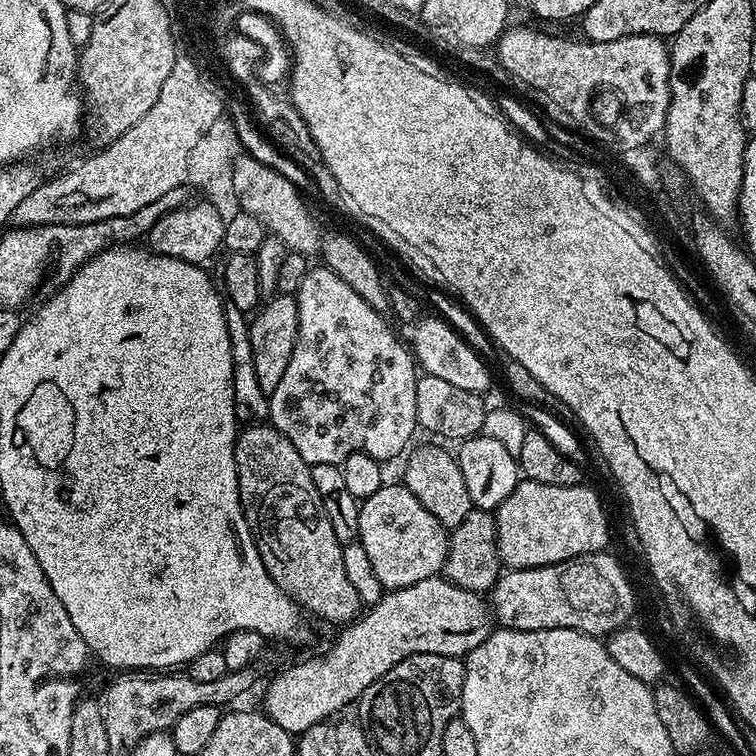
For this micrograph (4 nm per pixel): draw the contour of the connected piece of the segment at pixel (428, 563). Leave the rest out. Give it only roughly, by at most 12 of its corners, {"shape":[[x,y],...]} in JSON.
{"shape":[[403,483],[362,501],[385,590],[443,569],[449,529]]}

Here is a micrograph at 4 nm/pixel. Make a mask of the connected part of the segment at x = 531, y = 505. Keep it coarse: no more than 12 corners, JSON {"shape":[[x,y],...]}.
{"shape":[[521,479],[494,509],[505,569],[603,552],[587,483]]}

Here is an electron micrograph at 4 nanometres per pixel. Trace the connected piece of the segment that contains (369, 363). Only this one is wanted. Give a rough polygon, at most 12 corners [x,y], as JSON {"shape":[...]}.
{"shape":[[328,267],[295,298],[272,427],[309,466],[394,459],[418,365]]}

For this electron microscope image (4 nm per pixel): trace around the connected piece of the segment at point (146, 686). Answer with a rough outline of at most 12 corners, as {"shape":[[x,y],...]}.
{"shape":[[255,667],[214,682],[128,670],[98,696],[112,754],[194,706],[228,706]]}

